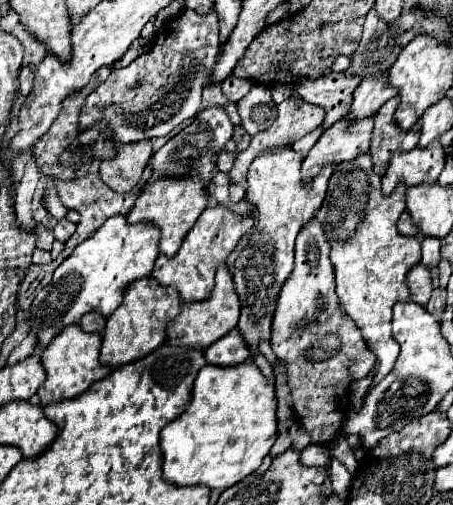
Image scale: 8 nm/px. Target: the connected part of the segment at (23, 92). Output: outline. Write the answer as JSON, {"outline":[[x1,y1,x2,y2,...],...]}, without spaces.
{"outline":[[24,66,24,68,20,70,18,82,20,82,20,96,28,96,28,90,30,90,30,86,32,86,32,82,34,82,34,74]]}

